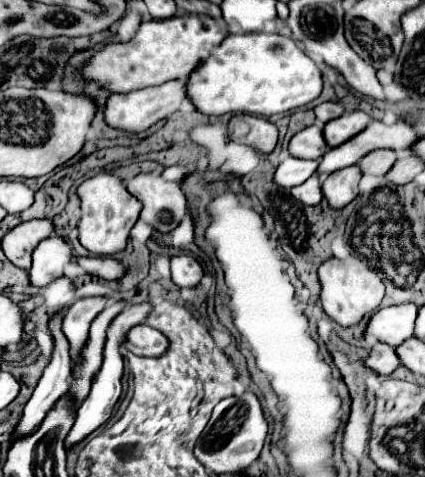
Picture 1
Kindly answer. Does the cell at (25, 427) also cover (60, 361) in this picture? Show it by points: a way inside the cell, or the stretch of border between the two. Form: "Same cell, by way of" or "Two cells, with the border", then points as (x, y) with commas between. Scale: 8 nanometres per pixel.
Same cell, by way of (43, 393)

